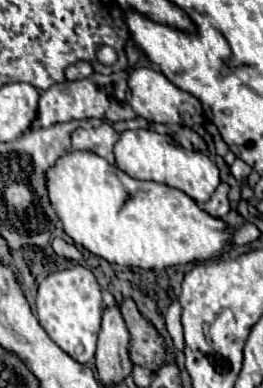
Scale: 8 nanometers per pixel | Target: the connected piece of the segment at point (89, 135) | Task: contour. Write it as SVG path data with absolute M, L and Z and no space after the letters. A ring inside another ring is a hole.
M103 122L98 128L78 128L72 133L73 150L88 150L106 158L110 164L115 164L113 148L119 139L119 134L112 125Z

